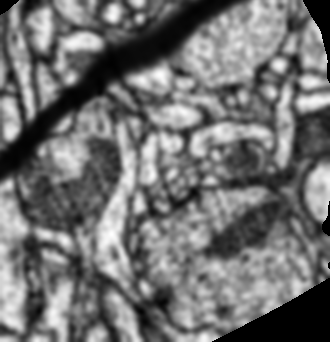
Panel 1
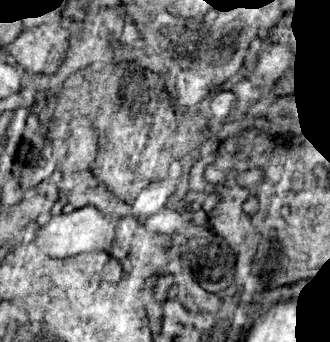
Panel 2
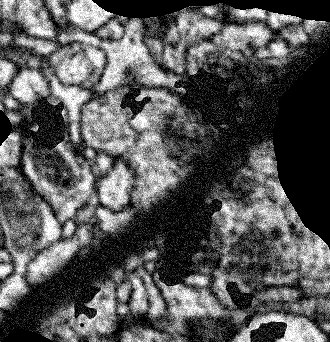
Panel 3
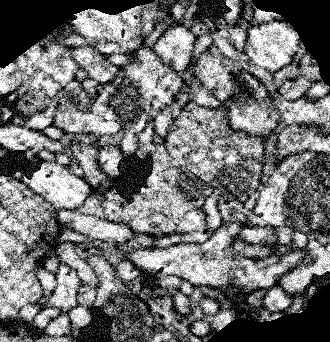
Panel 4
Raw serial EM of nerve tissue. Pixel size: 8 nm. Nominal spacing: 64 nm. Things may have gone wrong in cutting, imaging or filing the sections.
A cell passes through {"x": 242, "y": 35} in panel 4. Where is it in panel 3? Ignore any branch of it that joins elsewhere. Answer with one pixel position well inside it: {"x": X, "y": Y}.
{"x": 127, "y": 61}

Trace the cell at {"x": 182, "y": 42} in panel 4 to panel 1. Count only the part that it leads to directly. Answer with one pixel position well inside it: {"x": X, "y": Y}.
{"x": 11, "y": 126}

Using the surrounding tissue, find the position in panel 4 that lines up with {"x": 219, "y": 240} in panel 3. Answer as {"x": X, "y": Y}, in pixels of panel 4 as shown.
{"x": 141, "y": 337}

